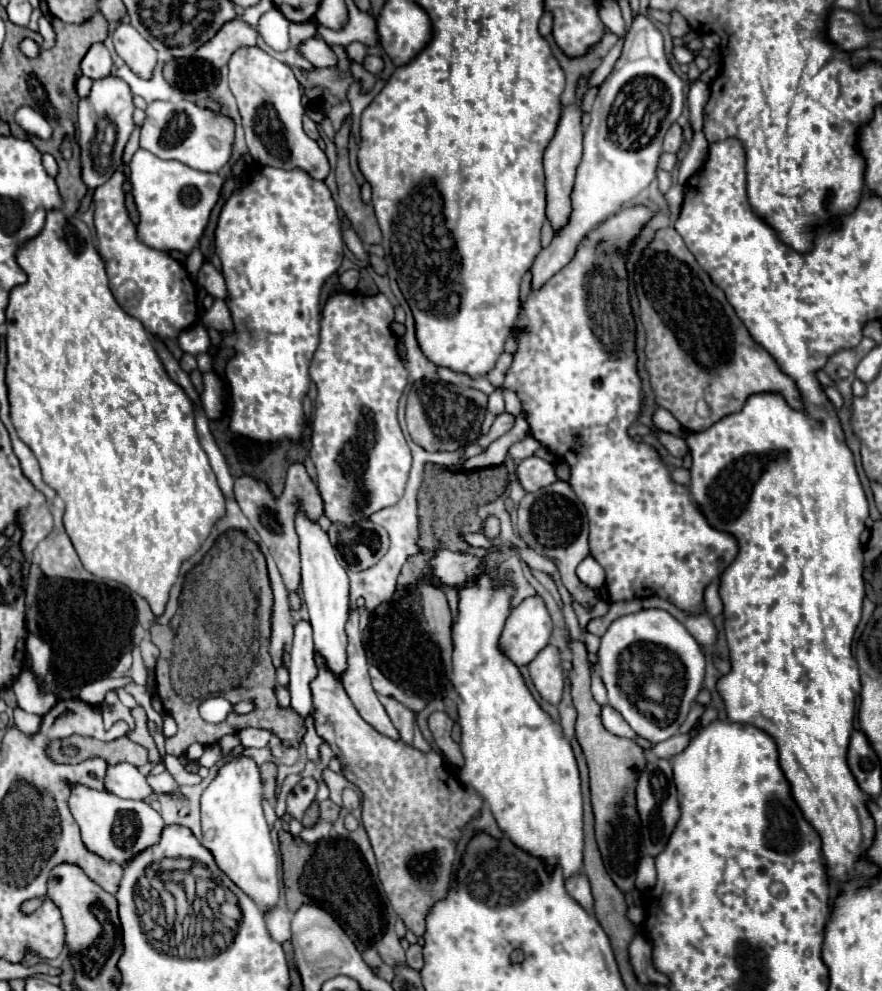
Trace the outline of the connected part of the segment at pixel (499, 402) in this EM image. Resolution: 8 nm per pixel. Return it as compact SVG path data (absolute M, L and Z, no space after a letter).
M499 386L499 388L495 388L493 390L493 394L489 396L489 404L487 404L487 410L491 412L491 414L501 414L501 412L505 412L505 402L503 402L503 388Z

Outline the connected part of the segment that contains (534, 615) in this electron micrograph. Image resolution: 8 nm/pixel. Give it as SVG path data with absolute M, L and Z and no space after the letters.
M531 596L511 610L499 638L499 650L515 666L525 666L549 644L549 636L551 618L545 604L539 596Z

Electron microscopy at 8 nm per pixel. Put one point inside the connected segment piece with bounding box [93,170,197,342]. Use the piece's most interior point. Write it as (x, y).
(149, 285)

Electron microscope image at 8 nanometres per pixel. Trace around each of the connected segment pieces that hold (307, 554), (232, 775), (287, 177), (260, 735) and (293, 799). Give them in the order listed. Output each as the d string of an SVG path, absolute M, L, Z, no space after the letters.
M301 512L295 520L299 542L301 542L301 590L303 600L309 610L309 622L313 626L313 640L315 640L315 652L323 658L323 664L331 674L335 674L339 680L343 676L343 670L347 670L347 634L345 624L349 618L349 576L339 566L335 548L329 542L329 536L319 528L319 524L313 524L307 520L307 516Z
M237 758L219 768L215 780L201 796L201 844L211 850L217 866L263 910L269 912L279 902L282 880L280 861L261 806L259 768L249 758Z
M259 168L259 172L255 176L251 176L249 184L233 194L221 214L219 214L219 222L217 222L217 230L215 230L215 252L221 258L223 264L223 276L227 282L227 290L229 290L229 300L227 306L231 310L233 316L233 324L235 324L235 332L237 332L237 340L225 340L223 336L223 346L233 346L235 348L235 358L229 360L227 368L225 368L225 376L229 380L229 388L231 388L231 424L229 428L241 436L259 440L259 442L275 442L275 440L299 440L301 436L301 424L303 424L303 396L309 390L309 362L313 358L313 352L319 344L319 294L321 294L321 286L323 282L337 272L337 268L341 266L343 260L343 240L341 240L341 226L339 226L339 214L337 214L337 206L331 198L329 188L325 186L325 182L313 180L309 178L303 170L279 170L279 168Z
M247 728L239 732L239 738L245 748L265 748L271 740L271 732L261 728Z
M303 778L287 796L287 812L301 820L301 810L307 810L307 806L315 800L315 792L317 792L319 782L315 778Z

